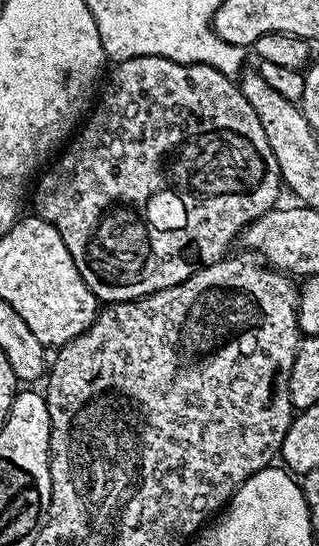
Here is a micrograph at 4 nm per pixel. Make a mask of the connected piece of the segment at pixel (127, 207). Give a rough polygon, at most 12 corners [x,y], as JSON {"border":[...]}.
{"border":[[115,63],[33,187],[96,300],[169,289],[280,202],[210,63]]}

